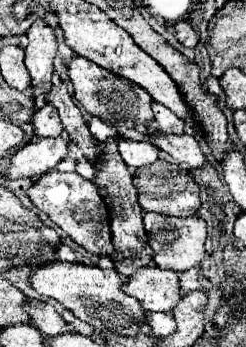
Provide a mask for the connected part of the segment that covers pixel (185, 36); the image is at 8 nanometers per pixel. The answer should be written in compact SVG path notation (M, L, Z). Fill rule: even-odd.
M178 21L178 23L174 23L174 37L184 45L184 47L196 47L198 45L198 33L190 27L190 23L186 23L186 21Z

